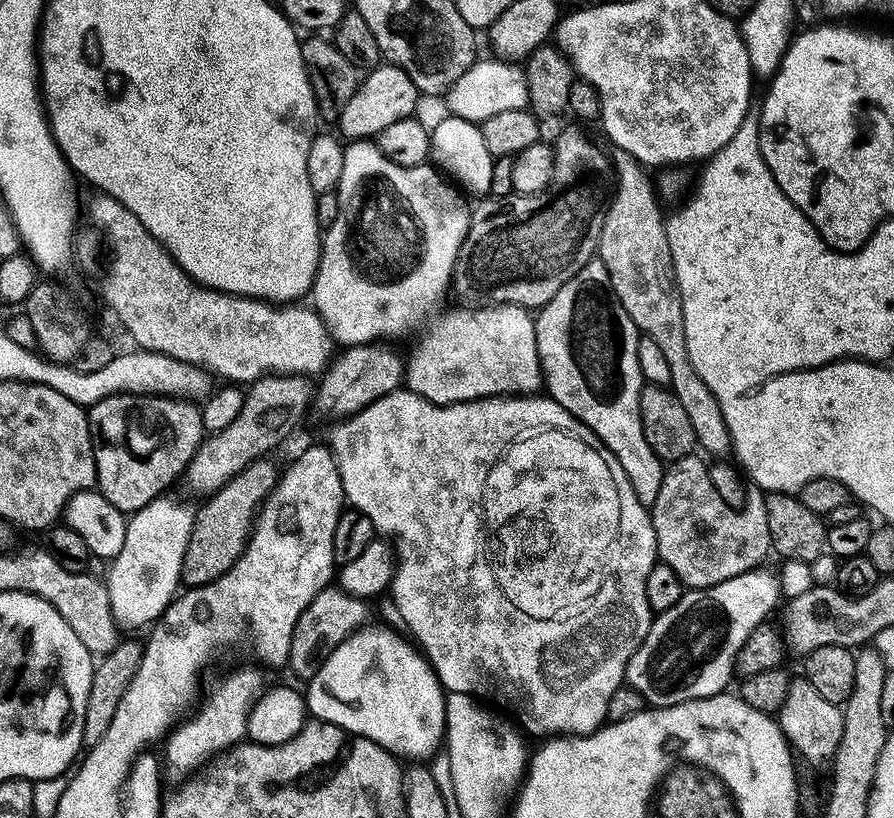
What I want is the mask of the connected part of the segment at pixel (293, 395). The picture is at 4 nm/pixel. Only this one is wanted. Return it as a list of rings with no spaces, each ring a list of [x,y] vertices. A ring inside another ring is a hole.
[[[269,374],[261,376],[259,380],[251,385],[252,389],[247,389],[244,397],[244,405],[242,406],[238,416],[234,418],[234,422],[219,432],[213,432],[200,445],[200,449],[194,454],[194,458],[188,464],[186,473],[186,481],[196,492],[201,492],[201,497],[207,498],[212,493],[217,492],[222,486],[226,486],[226,482],[230,482],[230,478],[234,478],[242,470],[246,470],[246,466],[250,466],[254,461],[267,457],[271,448],[276,448],[296,427],[300,424],[300,419],[304,416],[308,404],[313,403],[314,388],[303,376],[290,376],[287,374]]]

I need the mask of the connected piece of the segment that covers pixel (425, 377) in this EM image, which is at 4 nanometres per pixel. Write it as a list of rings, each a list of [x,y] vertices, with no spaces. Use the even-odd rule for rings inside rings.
[[[516,304],[460,307],[464,308],[442,313],[425,330],[412,357],[406,360],[406,388],[435,404],[481,400],[493,395],[494,390],[502,396],[539,393],[542,373],[533,313]],[[504,376],[520,376],[520,381],[504,384]]]

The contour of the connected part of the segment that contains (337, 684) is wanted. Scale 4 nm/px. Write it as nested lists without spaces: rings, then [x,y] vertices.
[[[359,628],[344,639],[320,664],[306,684],[308,711],[315,719],[325,720],[349,735],[366,737],[392,755],[409,756],[412,762],[428,762],[445,743],[444,701],[446,690],[428,663],[427,656],[407,635],[399,636],[392,628]]]

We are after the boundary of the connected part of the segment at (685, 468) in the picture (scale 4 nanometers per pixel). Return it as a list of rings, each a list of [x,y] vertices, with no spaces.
[[[699,455],[683,456],[665,467],[658,498],[650,505],[659,563],[670,566],[670,570],[674,570],[678,578],[682,578],[685,589],[688,590],[713,588],[730,578],[738,578],[738,574],[746,574],[753,568],[761,567],[765,563],[764,555],[769,555],[772,547],[767,523],[756,524],[755,518],[747,510],[728,506],[711,482],[709,465],[704,464],[705,457]]]

